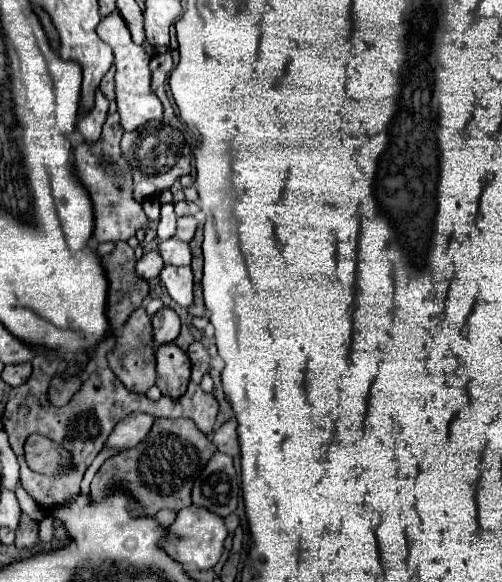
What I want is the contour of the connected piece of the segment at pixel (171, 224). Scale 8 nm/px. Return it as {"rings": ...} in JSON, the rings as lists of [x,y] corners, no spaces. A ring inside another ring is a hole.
{"rings":[[[162,205],[162,215],[160,215],[160,225],[158,225],[158,239],[170,239],[176,235],[176,215],[174,215],[174,205]]]}

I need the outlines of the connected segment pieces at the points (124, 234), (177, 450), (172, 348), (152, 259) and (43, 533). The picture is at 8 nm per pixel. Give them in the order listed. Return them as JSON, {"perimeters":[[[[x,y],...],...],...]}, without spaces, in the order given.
{"perimeters":[[[[112,113],[112,115],[108,115],[102,135],[96,143],[80,143],[74,149],[76,175],[82,181],[82,185],[90,191],[90,197],[94,203],[94,219],[96,219],[94,241],[96,243],[128,241],[130,237],[134,237],[134,233],[140,227],[146,227],[150,223],[142,205],[132,197],[134,179],[132,179],[132,167],[124,159],[122,149],[120,149],[122,133],[124,133],[124,129],[120,125],[120,117],[118,117],[118,113]]],[[[158,419],[150,431],[150,435],[132,449],[118,453],[104,461],[100,471],[96,473],[90,495],[94,499],[102,499],[108,495],[108,487],[112,483],[120,483],[130,489],[130,493],[144,505],[146,515],[154,515],[162,509],[176,509],[192,505],[190,489],[216,453],[216,445],[208,435],[200,433],[194,421],[190,419]]],[[[166,343],[156,349],[156,361],[158,361],[156,385],[160,387],[162,395],[172,397],[172,399],[182,397],[190,381],[188,355],[176,343]]],[[[158,249],[146,253],[138,263],[136,263],[136,273],[142,277],[142,279],[152,279],[152,277],[158,277],[158,273],[162,271],[162,255],[158,253]]],[[[44,517],[42,521],[40,521],[40,539],[44,541],[44,543],[48,543],[48,541],[52,541],[54,539],[54,529],[52,529],[52,517]]]]}

